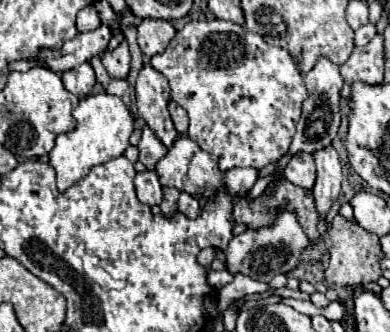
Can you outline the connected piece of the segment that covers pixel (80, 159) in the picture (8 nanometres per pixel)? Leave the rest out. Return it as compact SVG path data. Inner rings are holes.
M101 92L101 94L89 94L79 100L77 108L73 110L73 118L77 122L73 132L61 134L55 140L53 152L49 152L49 164L57 172L57 188L65 192L69 186L73 186L77 180L89 174L93 166L99 166L111 158L121 156L129 146L129 136L133 134L133 116L123 104L119 96Z

